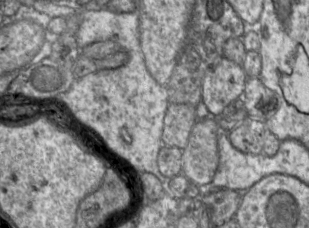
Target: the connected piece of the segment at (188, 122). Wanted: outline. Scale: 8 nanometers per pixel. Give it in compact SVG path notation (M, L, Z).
M170 103L163 120L163 146L172 146L183 150L197 120L195 106Z

